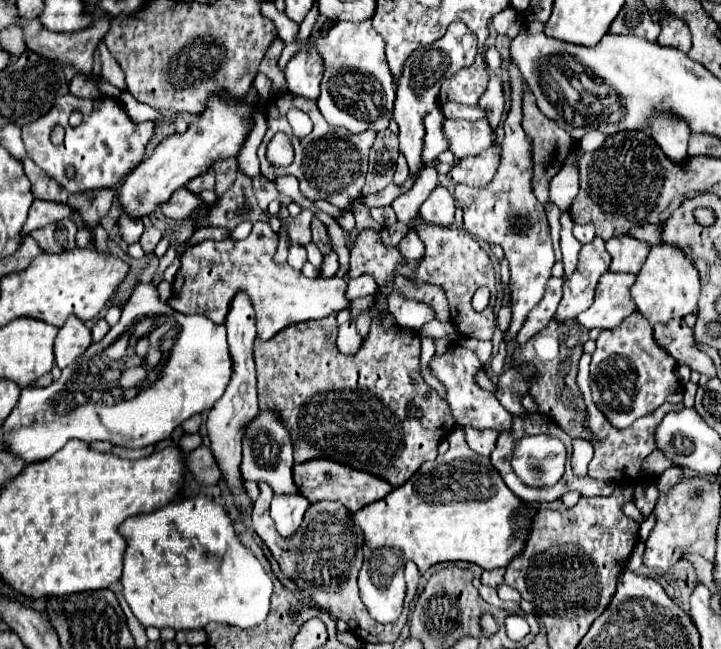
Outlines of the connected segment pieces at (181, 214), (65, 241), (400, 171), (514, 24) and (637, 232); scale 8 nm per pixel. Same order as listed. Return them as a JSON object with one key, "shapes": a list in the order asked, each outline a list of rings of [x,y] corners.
{"shapes":[[[[183,187],[179,191],[173,191],[173,195],[167,199],[167,203],[159,205],[159,211],[175,221],[181,221],[181,219],[187,219],[193,211],[201,209],[201,205],[203,205],[203,201]]],[[[63,219],[53,225],[35,229],[31,237],[41,245],[45,253],[61,253],[75,245],[75,233],[77,233],[75,223],[71,219]]],[[[399,153],[399,159],[397,159],[397,165],[395,165],[395,185],[401,185],[409,175],[409,167],[407,167],[407,161],[403,157],[403,153]]],[[[507,7],[507,9],[503,9],[499,15],[495,15],[495,17],[491,19],[491,23],[493,23],[493,27],[497,29],[497,33],[501,33],[501,35],[505,35],[505,37],[509,37],[509,39],[513,39],[513,37],[517,35],[519,27],[521,27],[521,21],[519,21],[517,13],[515,13],[511,7]]],[[[647,223],[647,225],[641,225],[641,227],[633,227],[629,231],[629,235],[641,239],[641,241],[647,241],[649,245],[657,245],[661,243],[661,235],[663,235],[663,225],[653,225],[653,223]]]]}

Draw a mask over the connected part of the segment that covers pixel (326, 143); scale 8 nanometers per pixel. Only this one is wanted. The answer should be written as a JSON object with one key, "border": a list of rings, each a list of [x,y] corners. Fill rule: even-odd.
{"border":[[[291,93],[273,95],[271,97],[271,101],[267,105],[267,125],[269,125],[269,129],[265,133],[263,143],[259,145],[259,151],[257,151],[259,161],[261,161],[261,175],[265,179],[269,179],[269,181],[273,181],[273,177],[277,177],[277,175],[293,175],[293,177],[297,177],[299,189],[307,199],[311,199],[311,201],[313,199],[325,199],[335,207],[343,207],[343,209],[351,209],[353,211],[353,203],[359,199],[361,189],[365,185],[367,155],[369,155],[371,145],[373,145],[375,133],[373,131],[365,131],[365,133],[353,135],[353,133],[347,133],[341,127],[331,127],[323,119],[323,115],[321,115],[321,111],[317,109],[315,103],[309,103],[307,99],[301,99],[301,97],[291,95]],[[273,105],[275,105],[275,113],[271,111]],[[291,107],[297,107],[297,109],[305,111],[311,117],[311,121],[313,121],[311,135],[307,135],[303,139],[295,139],[295,135],[291,131],[291,125],[289,125],[287,117],[285,117]],[[275,133],[285,133],[293,143],[295,159],[287,167],[275,167],[267,159],[267,145],[273,139]]]}

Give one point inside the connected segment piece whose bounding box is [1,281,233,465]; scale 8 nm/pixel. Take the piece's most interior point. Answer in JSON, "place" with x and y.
{"place":[200,367]}

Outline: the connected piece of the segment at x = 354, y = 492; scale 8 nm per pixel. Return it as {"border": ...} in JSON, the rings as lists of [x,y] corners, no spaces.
{"border":[[[313,459],[309,463],[293,465],[293,479],[301,495],[305,495],[311,503],[329,499],[329,501],[339,501],[343,503],[351,513],[357,513],[365,505],[379,501],[385,497],[385,493],[391,491],[389,483],[383,479],[375,479],[375,475],[365,475],[363,471],[353,471],[351,467],[345,467],[341,463],[333,463],[329,459]]]}

